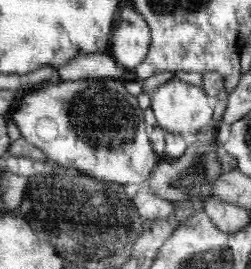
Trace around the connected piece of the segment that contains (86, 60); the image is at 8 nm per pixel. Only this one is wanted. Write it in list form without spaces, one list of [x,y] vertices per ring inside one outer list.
[[[84,54],[58,70],[61,80],[77,81],[100,78],[123,80],[127,68],[108,54]]]

